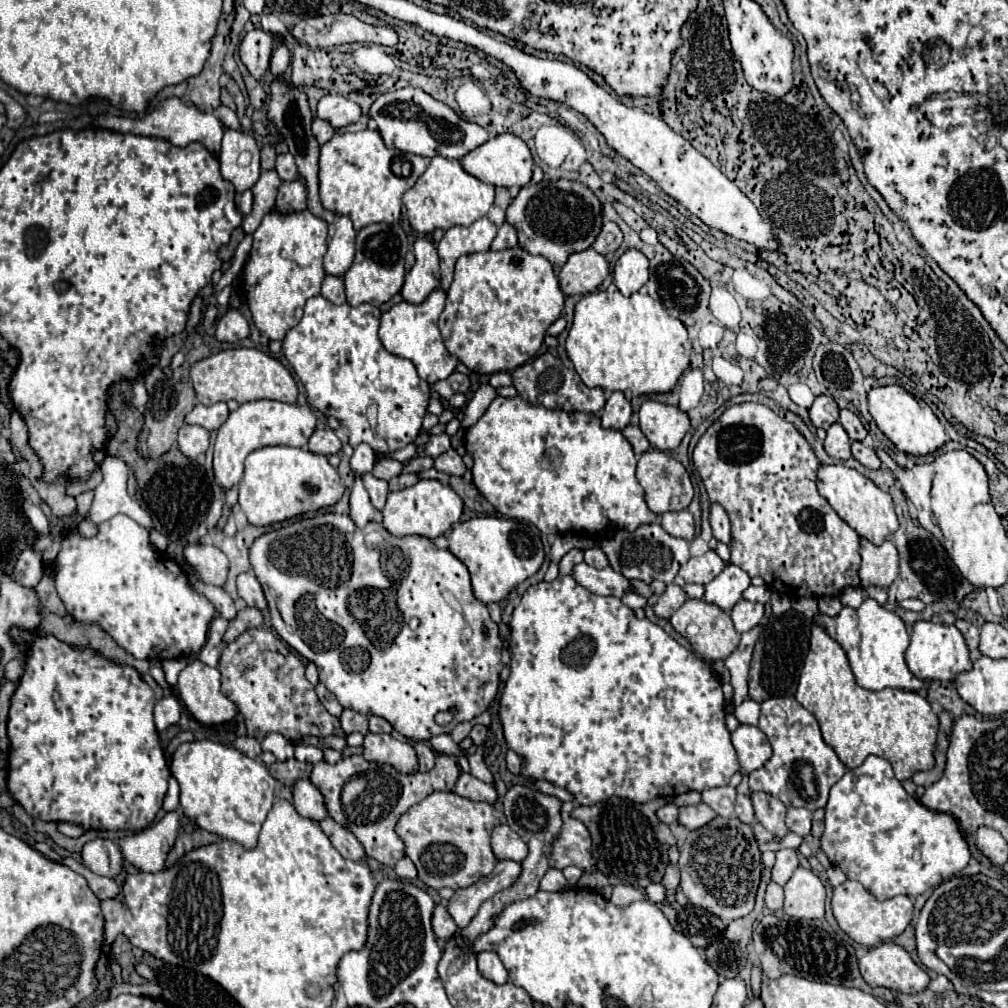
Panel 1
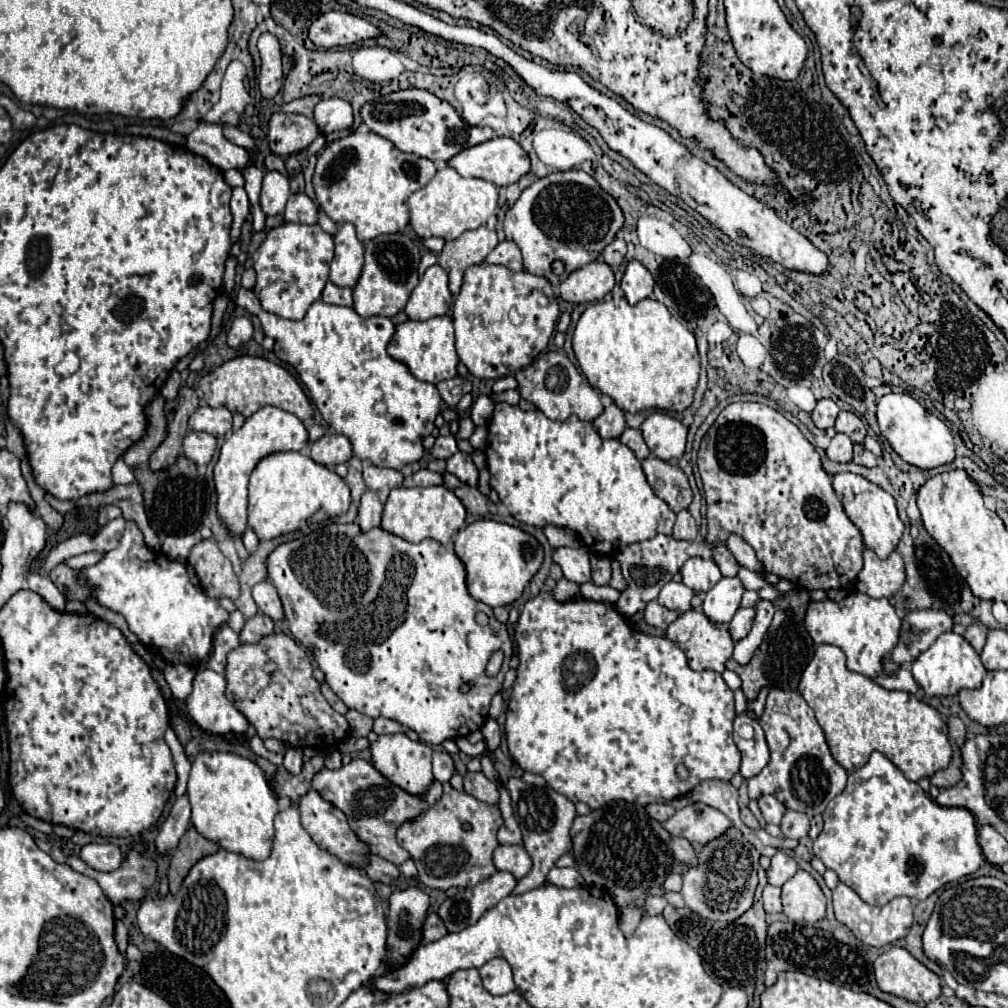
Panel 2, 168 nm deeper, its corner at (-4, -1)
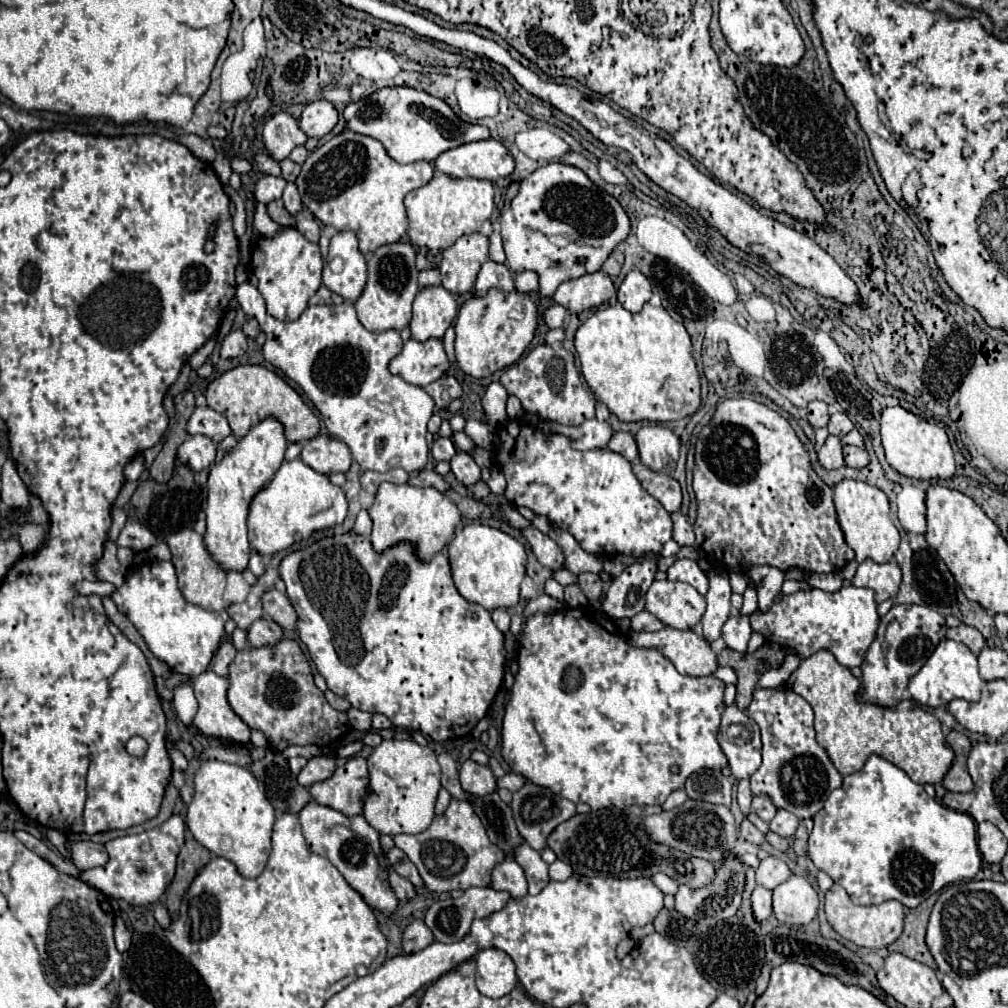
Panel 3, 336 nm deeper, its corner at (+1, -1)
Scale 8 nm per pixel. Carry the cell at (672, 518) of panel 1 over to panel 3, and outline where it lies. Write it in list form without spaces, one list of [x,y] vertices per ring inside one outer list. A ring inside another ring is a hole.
[[[681,511],[671,513],[671,521],[673,521],[673,539],[683,547],[683,545],[693,545],[695,543],[695,533],[691,523],[685,519],[685,515]]]

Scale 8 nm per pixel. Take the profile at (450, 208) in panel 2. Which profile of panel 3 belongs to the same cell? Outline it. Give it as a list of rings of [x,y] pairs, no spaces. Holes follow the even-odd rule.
[[[435,171],[435,177],[411,191],[405,197],[405,207],[409,215],[409,239],[417,247],[427,247],[429,253],[439,253],[451,247],[459,237],[477,233],[481,225],[493,213],[493,185],[483,179],[453,179],[445,173]]]

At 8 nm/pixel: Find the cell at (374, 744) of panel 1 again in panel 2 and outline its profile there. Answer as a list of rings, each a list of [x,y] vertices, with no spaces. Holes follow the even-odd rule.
[[[380,735],[376,743],[370,745],[372,765],[392,783],[402,787],[408,793],[424,795],[434,781],[432,777],[432,747],[422,741],[410,741],[406,735]]]

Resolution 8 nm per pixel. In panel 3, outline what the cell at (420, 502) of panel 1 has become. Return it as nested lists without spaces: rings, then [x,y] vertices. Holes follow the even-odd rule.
[[[381,483],[379,491],[375,493],[375,503],[367,509],[373,521],[371,543],[375,551],[385,551],[387,547],[395,547],[395,543],[407,541],[415,547],[415,555],[423,561],[433,559],[439,551],[447,547],[453,539],[455,527],[461,523],[461,513],[453,501],[449,501],[443,493],[433,487],[421,489],[413,485],[395,485],[395,483]],[[401,515],[403,523],[395,525],[395,517]]]

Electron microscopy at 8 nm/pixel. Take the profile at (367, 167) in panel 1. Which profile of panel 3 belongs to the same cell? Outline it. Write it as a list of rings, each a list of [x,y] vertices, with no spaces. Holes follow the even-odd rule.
[[[343,129],[339,135],[335,135],[331,141],[309,153],[309,157],[303,163],[303,169],[295,181],[301,201],[307,209],[313,211],[313,215],[323,223],[331,225],[337,231],[353,231],[359,239],[359,251],[371,253],[375,247],[397,243],[407,233],[407,213],[403,199],[409,191],[423,187],[433,177],[433,167],[427,161],[415,161],[409,165],[395,163],[383,149],[383,145],[367,135],[353,133],[349,129]]]

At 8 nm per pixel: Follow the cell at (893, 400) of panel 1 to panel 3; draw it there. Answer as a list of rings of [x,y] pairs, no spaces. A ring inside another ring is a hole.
[[[901,405],[887,407],[881,413],[881,437],[889,465],[905,475],[919,481],[929,479],[951,479],[955,475],[955,459],[953,449],[949,445],[949,437],[943,427],[931,425],[925,419],[909,413]]]

